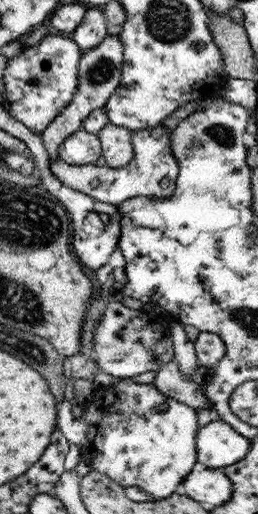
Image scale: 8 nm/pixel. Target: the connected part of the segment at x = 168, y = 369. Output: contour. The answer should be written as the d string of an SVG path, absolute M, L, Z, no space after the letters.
M176 360L164 364L159 369L153 383L164 395L173 397L186 405L200 409L211 409L213 407L210 399L204 395L202 386L181 374Z

